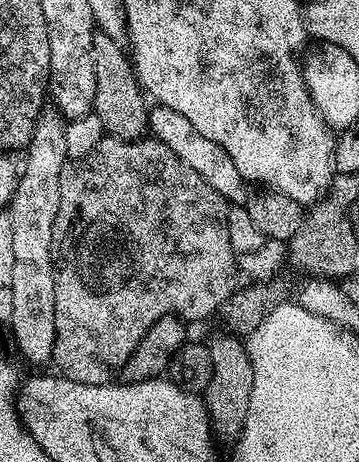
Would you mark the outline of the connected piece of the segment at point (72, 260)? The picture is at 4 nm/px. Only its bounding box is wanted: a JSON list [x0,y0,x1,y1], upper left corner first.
[53,135,240,384]

